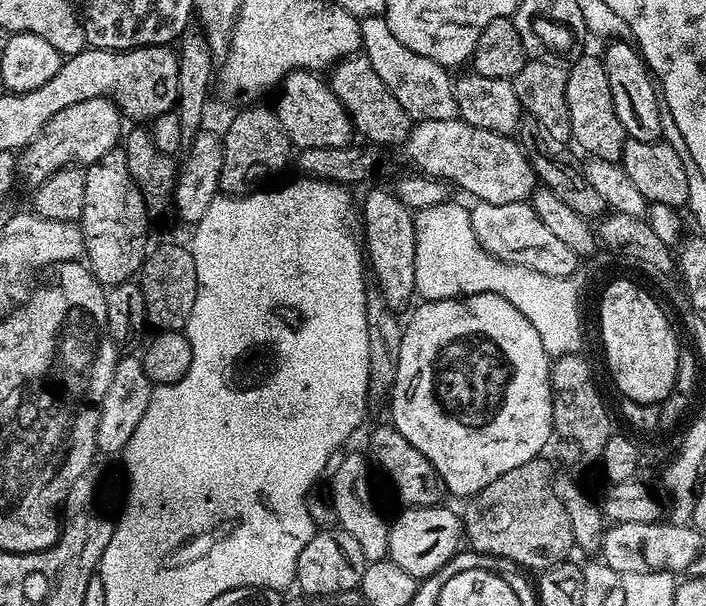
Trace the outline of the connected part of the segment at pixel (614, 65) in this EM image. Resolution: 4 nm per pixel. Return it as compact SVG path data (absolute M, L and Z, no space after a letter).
M612 42L605 48L608 49L602 52L602 59L606 74L610 78L610 94L614 98L618 122L622 122L625 133L638 142L654 142L661 139L662 100L658 95L658 84L650 71L649 61L628 42Z

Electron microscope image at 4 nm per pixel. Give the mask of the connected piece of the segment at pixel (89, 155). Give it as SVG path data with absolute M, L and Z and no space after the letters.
M99 96L66 106L18 152L18 176L29 186L42 183L50 174L69 166L87 166L117 147L122 140L120 132L122 113L111 100Z

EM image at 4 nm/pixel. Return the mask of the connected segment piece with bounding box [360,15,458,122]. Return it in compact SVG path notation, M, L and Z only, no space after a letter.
M383 15L360 20L360 43L363 55L368 57L370 66L374 66L378 78L386 82L390 94L398 98L402 110L406 110L413 121L457 119L456 90L449 69L422 54L414 54L410 46L402 46L402 42L394 38L394 30L390 30Z

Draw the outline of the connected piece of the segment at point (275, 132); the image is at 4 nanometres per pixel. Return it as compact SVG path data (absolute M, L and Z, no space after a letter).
M248 108L240 112L222 132L224 157L222 158L222 174L220 175L220 192L230 196L243 196L263 182L267 176L280 172L289 166L294 147L282 128L275 111L268 108Z

